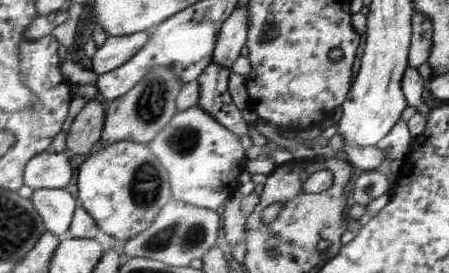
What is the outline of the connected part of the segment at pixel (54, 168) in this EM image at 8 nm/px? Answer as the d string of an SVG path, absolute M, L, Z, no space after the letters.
M65 152L36 154L24 169L24 184L32 189L64 188L71 180L71 166Z

